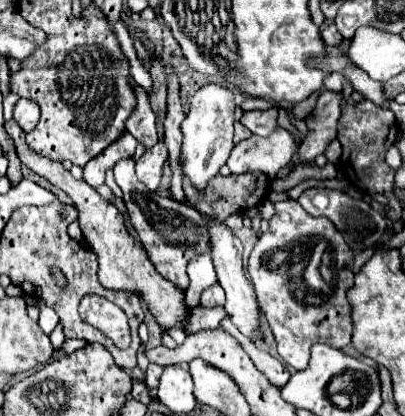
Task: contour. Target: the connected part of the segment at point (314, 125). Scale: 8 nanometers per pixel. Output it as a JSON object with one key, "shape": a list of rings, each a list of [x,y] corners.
{"shape":[[[325,89],[319,93],[317,105],[313,109],[315,115],[305,119],[309,133],[303,137],[299,147],[299,157],[303,161],[311,161],[317,155],[325,153],[327,145],[337,137],[339,103],[341,103],[341,93],[333,93]]]}

